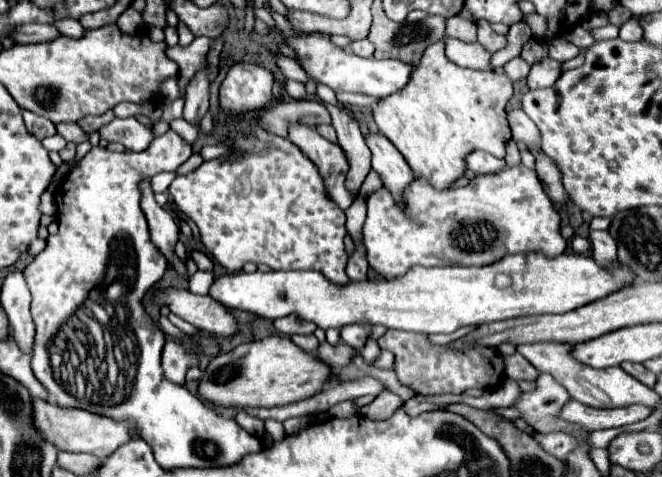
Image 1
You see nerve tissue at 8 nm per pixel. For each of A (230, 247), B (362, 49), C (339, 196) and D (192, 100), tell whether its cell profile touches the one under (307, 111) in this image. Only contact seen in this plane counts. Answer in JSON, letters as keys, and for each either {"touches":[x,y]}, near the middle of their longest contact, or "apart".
{"A":{"touches":[273,133]},"B":"apart","C":{"touches":[298,123]},"D":"apart"}

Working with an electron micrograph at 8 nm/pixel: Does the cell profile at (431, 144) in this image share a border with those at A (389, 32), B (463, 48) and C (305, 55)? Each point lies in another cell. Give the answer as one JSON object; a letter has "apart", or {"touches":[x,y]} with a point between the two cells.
{"A":{"touches":[426,48]},"B":{"touches":[458,64]},"C":{"touches":[403,87]}}

